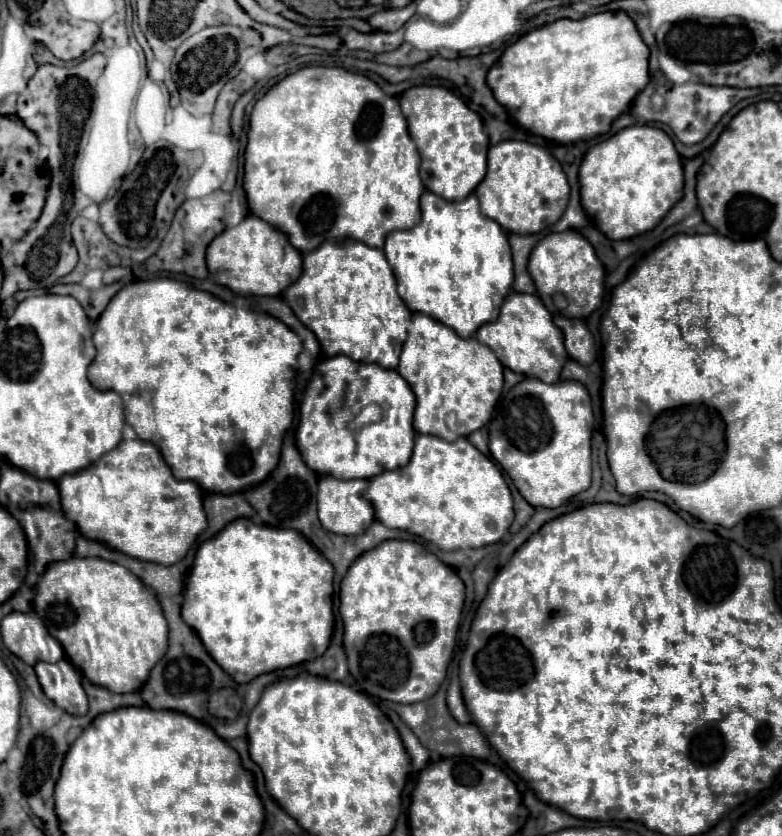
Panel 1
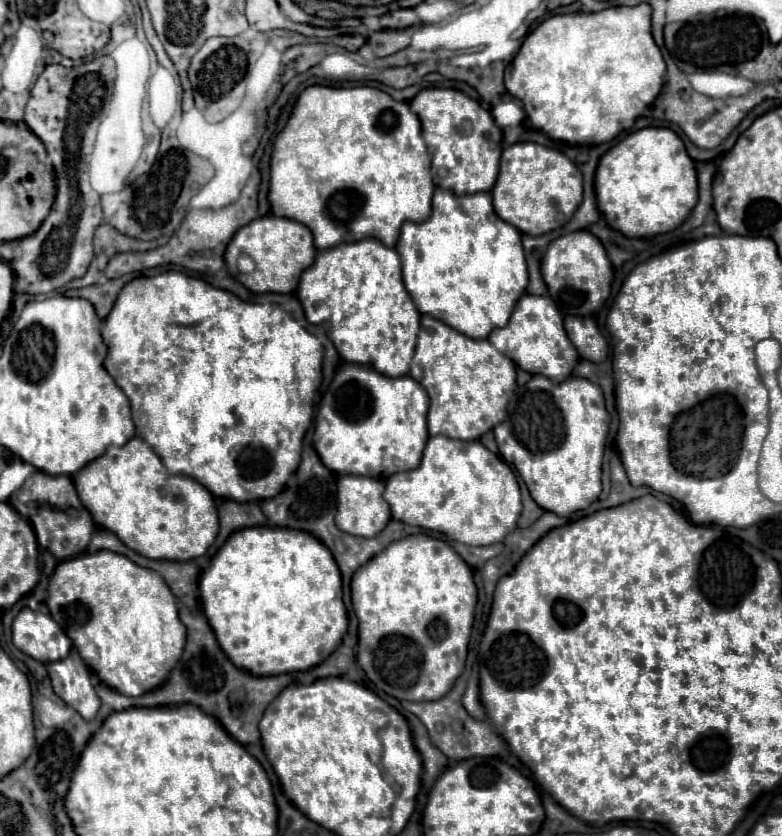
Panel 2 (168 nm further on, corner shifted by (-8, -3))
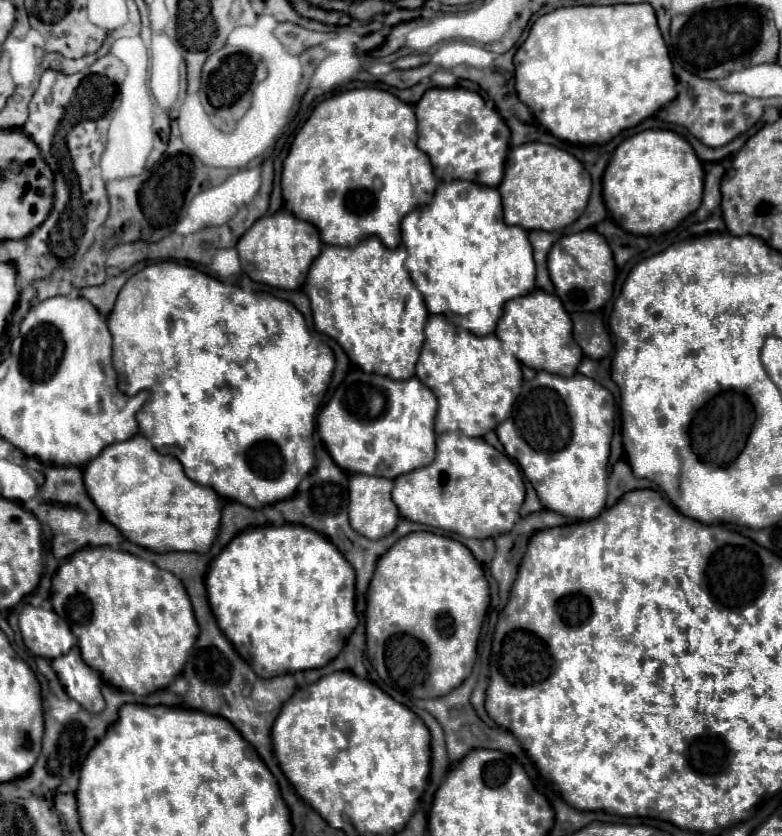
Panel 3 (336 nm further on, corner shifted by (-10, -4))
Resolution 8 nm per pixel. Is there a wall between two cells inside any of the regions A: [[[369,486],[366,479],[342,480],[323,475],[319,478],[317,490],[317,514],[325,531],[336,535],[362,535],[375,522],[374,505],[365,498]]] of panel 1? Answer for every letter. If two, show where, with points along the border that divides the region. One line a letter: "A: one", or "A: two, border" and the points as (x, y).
A: one

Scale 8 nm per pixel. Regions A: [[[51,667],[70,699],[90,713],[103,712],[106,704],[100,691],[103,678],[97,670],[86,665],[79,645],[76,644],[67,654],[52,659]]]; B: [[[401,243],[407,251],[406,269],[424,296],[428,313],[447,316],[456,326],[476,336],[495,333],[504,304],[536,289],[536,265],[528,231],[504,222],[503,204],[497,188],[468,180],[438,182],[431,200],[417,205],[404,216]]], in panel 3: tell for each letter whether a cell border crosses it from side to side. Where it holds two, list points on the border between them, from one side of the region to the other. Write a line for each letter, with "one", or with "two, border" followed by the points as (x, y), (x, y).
A: one
B: one

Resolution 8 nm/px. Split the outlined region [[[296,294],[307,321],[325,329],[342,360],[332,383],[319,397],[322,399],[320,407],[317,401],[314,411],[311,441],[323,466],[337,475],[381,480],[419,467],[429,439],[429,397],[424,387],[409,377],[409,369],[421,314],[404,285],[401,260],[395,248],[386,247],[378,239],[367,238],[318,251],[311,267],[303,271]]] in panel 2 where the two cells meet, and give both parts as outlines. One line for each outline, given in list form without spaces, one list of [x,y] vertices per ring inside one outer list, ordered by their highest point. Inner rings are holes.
[[[367,238],[318,251],[311,267],[303,271],[296,294],[307,321],[325,329],[342,362],[370,364],[374,370],[390,377],[409,374],[421,314],[404,285],[401,260],[395,248]]]
[[[342,362],[341,366],[335,371],[332,383],[330,383],[326,392],[320,395],[319,398],[321,398],[322,401],[320,401],[320,407],[318,407],[318,401],[315,407],[314,423],[312,424],[314,433],[311,441],[314,443],[314,450],[319,459],[322,460],[323,466],[327,467],[327,469],[330,469],[330,471],[333,471],[337,475],[355,475],[371,479],[379,478],[381,480],[387,480],[387,478],[394,475],[394,473],[412,471],[414,468],[419,467],[425,445],[429,439],[427,428],[429,397],[424,387],[415,379],[411,379],[409,374],[403,375],[403,377],[390,377],[374,370],[370,364],[359,365],[359,363]]]

